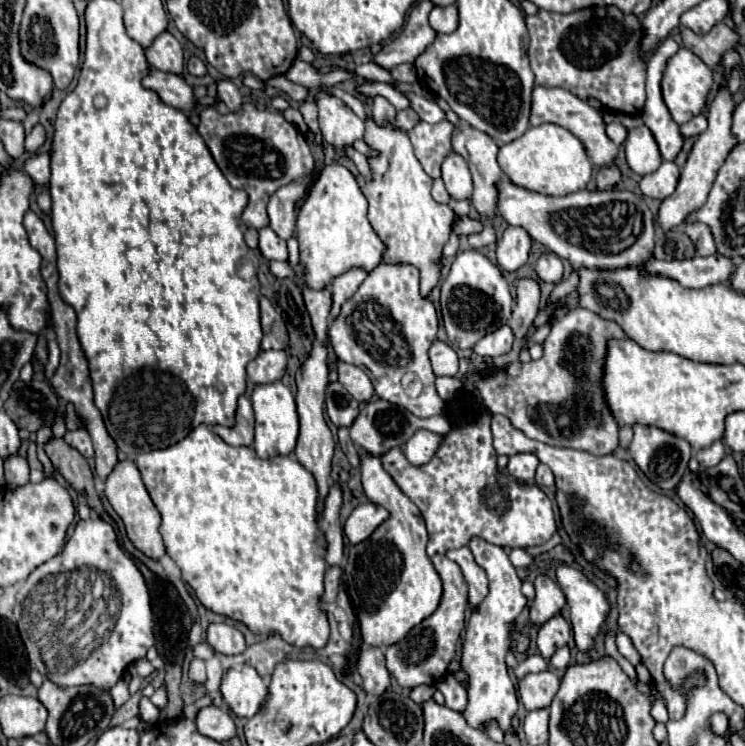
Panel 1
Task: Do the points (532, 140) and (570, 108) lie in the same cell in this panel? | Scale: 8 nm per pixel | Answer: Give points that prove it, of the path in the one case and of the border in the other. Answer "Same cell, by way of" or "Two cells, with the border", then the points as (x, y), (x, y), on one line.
Two cells, with the border (530, 126), (554, 123), (563, 127), (563, 129), (567, 129), (567, 131), (573, 133), (581, 141), (590, 162), (594, 166)

